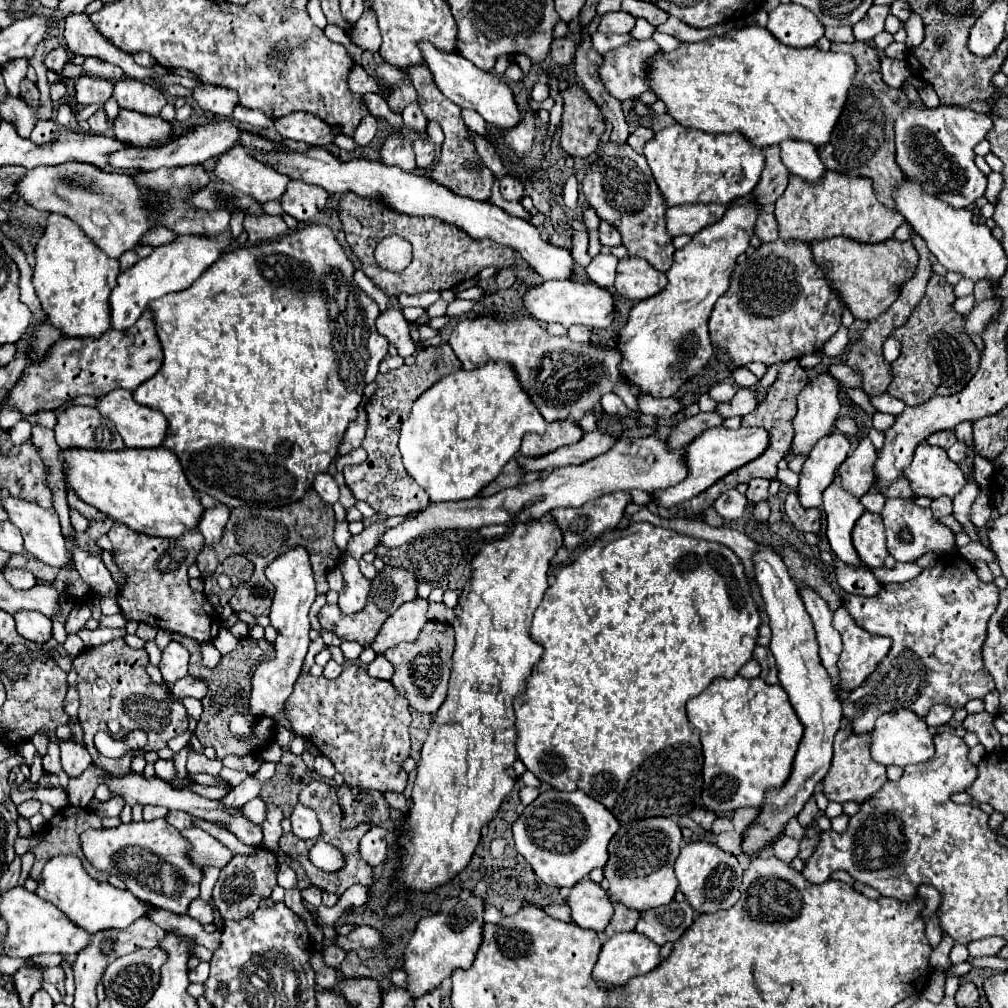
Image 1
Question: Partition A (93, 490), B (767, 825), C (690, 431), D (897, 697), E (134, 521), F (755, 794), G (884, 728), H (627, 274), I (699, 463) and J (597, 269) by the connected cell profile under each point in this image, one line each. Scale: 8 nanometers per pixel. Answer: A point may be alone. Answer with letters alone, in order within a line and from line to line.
A E
B
C
D
F
G
H
I
J

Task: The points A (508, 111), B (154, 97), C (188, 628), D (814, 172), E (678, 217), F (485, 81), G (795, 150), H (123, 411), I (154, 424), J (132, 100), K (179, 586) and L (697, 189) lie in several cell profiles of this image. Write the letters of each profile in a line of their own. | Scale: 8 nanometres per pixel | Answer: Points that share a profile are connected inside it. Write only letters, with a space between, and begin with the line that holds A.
A F
B J
C K
D G
E
H I
L

